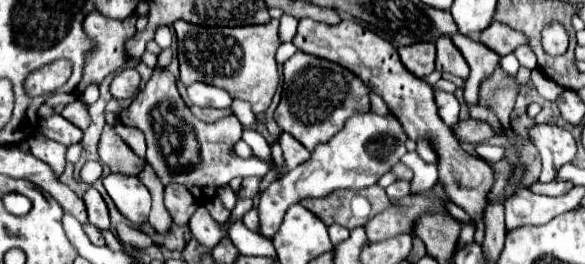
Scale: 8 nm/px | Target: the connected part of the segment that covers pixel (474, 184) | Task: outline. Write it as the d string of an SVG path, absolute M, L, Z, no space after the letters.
M303 18L299 20L293 44L301 52L331 60L351 70L357 78L365 82L365 86L369 86L375 94L379 94L387 102L389 110L399 118L399 122L403 122L403 128L407 130L411 140L431 142L437 154L439 182L443 184L447 198L455 202L459 208L463 208L471 218L475 218L477 229L474 241L482 244L485 235L483 206L487 206L487 192L493 186L493 170L485 160L467 154L461 148L461 144L455 140L455 134L451 134L451 128L443 124L433 100L433 88L405 70L405 66L399 62L397 50L387 40L383 40L381 36L377 36L375 32L363 28L353 20L341 20L337 26L329 26L315 22L311 18Z

